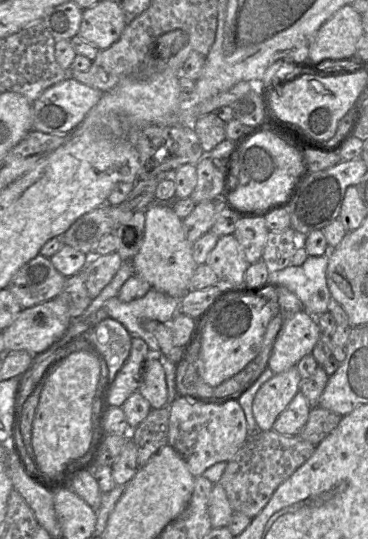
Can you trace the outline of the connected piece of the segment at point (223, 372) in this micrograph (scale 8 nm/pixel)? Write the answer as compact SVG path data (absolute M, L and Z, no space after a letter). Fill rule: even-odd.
M261 292L222 297L201 323L197 338L200 340L198 374L202 381L216 387L241 372L258 355L271 319L270 302Z

